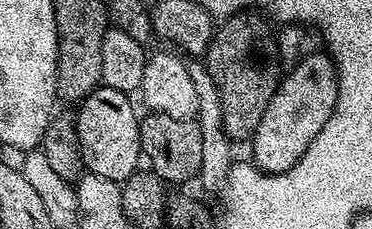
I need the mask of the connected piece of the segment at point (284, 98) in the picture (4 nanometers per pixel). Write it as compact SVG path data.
M311 54L300 58L292 71L278 82L277 91L263 113L263 121L259 121L251 137L253 159L261 173L278 175L295 167L335 109L337 69L328 54Z

